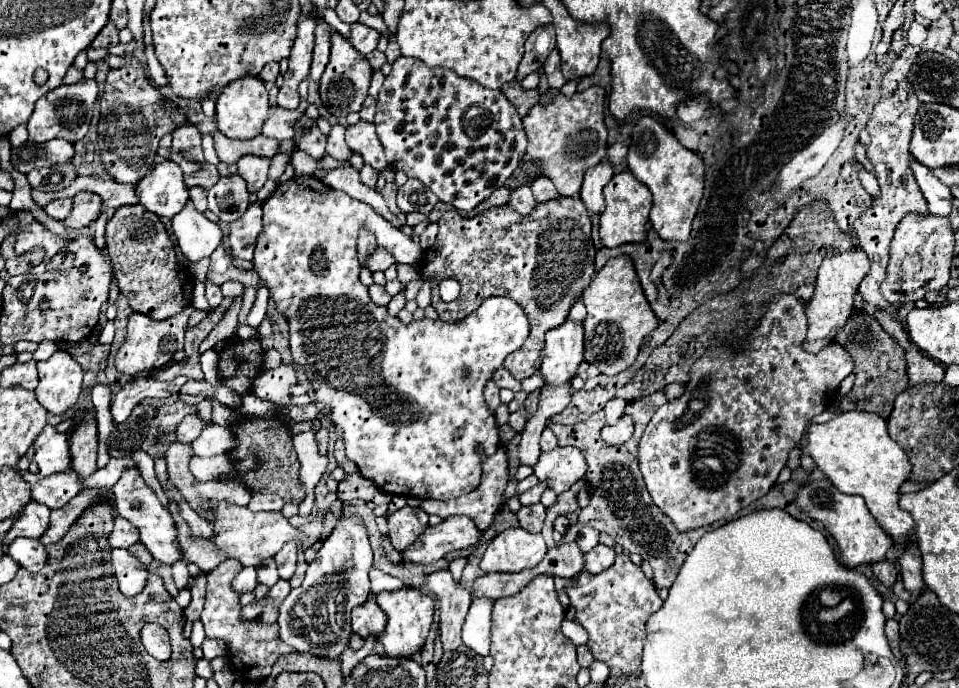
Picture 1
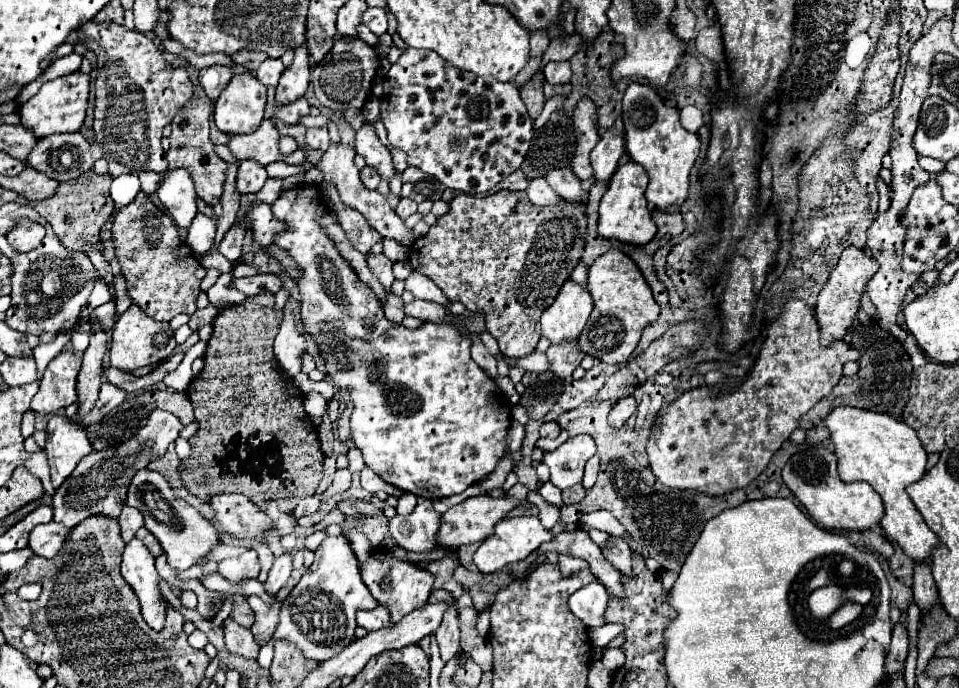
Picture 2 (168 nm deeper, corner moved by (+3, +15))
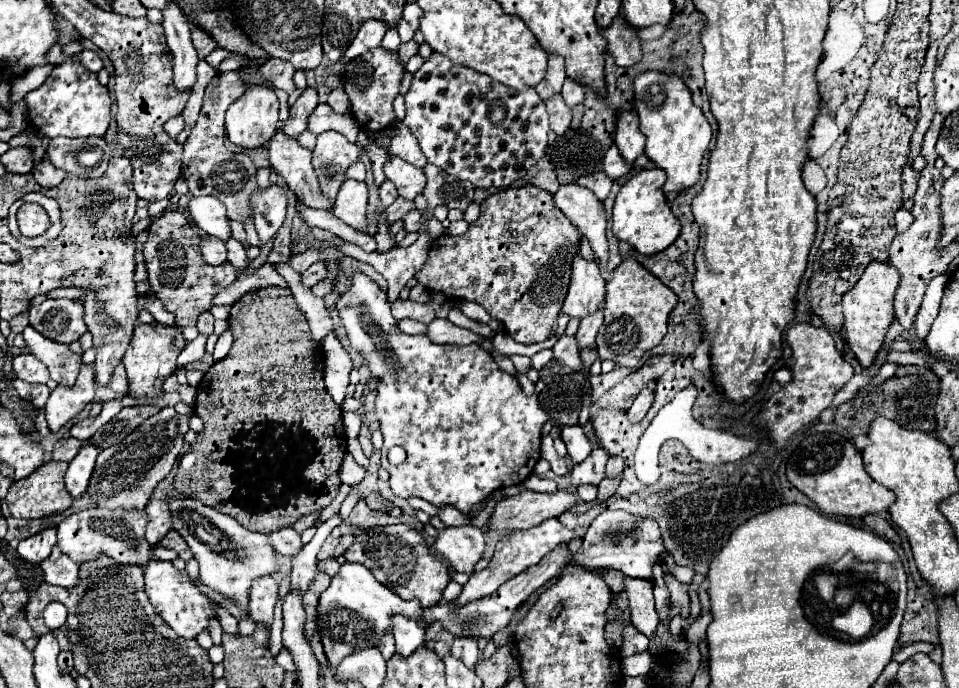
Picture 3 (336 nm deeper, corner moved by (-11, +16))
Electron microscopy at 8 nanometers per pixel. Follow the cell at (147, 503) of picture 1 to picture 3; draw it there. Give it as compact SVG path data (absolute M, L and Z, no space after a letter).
M166 498L172 514L172 528L186 540L190 552L200 566L202 584L216 592L236 600L248 610L248 588L254 576L276 572L274 550L268 544L268 536L242 528L232 516L220 514L194 498Z

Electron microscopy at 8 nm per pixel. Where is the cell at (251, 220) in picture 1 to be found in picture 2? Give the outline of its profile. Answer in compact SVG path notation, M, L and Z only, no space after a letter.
M260 203L260 205L254 205L252 211L250 211L250 219L252 219L252 233L254 233L254 239L260 243L260 245L272 245L274 243L274 233L282 233L282 229L286 229L286 225L282 225L270 205L266 203Z

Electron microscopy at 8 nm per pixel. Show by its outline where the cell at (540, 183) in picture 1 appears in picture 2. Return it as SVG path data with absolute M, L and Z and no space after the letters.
M552 169L546 175L546 181L566 199L566 201L576 201L576 203L586 203L588 201L588 191L582 189L578 177L572 173L572 169Z

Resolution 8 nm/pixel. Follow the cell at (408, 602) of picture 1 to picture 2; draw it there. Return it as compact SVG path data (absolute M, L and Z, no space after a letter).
M382 547L372 549L370 557L364 563L360 563L360 575L362 575L362 581L366 583L366 587L370 589L370 593L378 599L378 603L388 607L394 623L398 623L404 615L412 613L414 609L426 605L428 595L432 593L432 585L434 585L434 575L430 571L420 569L414 563L400 561L400 559L388 555Z

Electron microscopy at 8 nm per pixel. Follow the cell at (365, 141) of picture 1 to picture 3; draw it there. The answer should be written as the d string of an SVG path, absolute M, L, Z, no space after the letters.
M390 156L384 164L384 174L388 180L392 180L398 188L398 194L406 200L414 200L414 196L422 194L424 188L424 172L408 162L404 162L400 156Z

